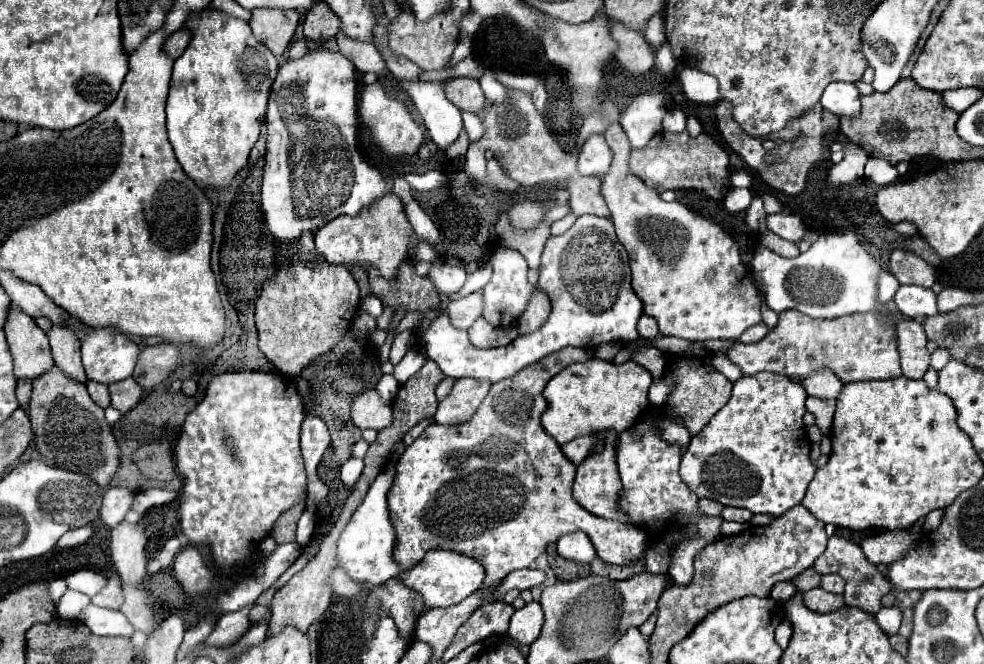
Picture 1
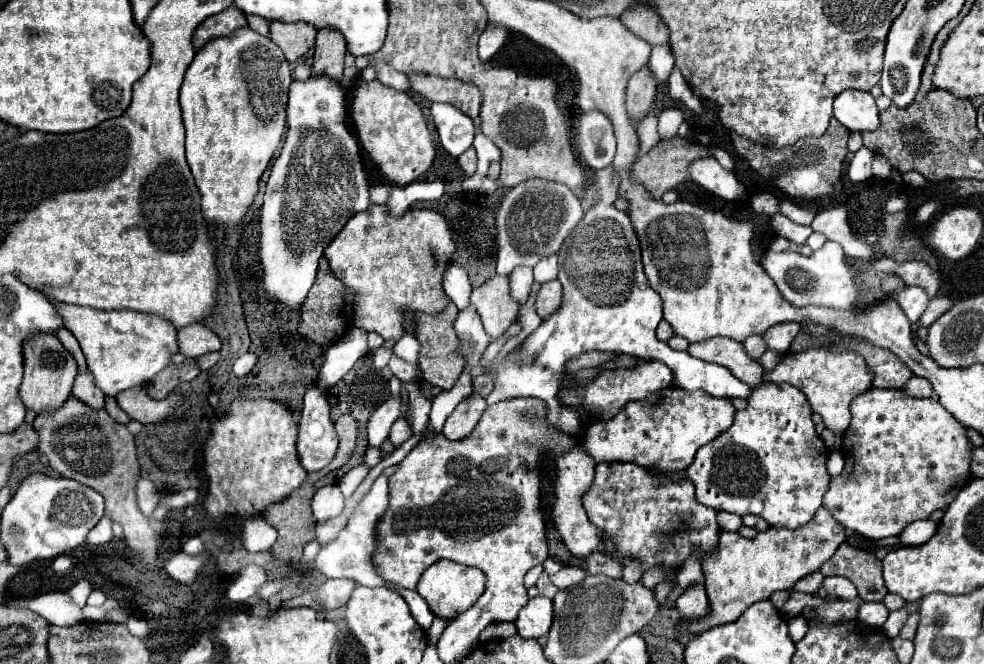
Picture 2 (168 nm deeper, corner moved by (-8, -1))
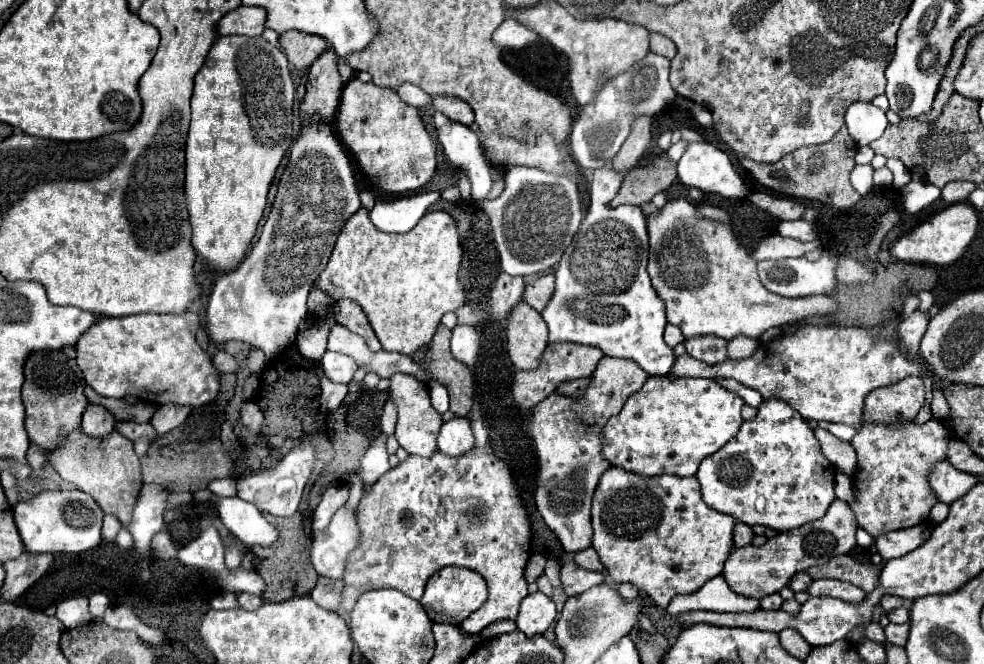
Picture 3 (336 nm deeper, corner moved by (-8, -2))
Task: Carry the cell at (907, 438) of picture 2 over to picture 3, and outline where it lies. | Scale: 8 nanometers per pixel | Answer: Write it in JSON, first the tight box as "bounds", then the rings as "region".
{"bounds":[850,420,950,538],"region":[[[928,420],[926,424],[906,422],[900,428],[864,424],[850,440],[858,454],[858,470],[854,476],[856,502],[850,508],[856,512],[860,528],[876,538],[890,530],[926,522],[930,508],[936,504],[926,472],[930,472],[930,464],[944,460],[948,440],[950,436],[946,436],[946,428],[938,420]]]}

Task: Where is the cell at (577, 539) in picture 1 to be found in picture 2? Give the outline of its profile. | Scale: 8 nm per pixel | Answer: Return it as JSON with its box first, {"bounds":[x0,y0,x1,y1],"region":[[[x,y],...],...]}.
{"bounds":[554,445,602,557],"region":[[[578,445],[572,451],[564,453],[562,457],[558,457],[556,461],[556,481],[554,481],[554,493],[556,493],[556,501],[554,501],[554,523],[564,539],[564,545],[568,547],[568,551],[576,557],[588,557],[590,553],[598,551],[602,541],[600,541],[600,531],[598,527],[594,527],[582,507],[582,497],[584,491],[590,487],[592,477],[594,477],[594,461],[590,459],[590,455]]]}

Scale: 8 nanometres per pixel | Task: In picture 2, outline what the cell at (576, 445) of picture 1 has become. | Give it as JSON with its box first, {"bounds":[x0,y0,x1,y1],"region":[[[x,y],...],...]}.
{"bounds":[582,387,736,471],"region":[[[668,387],[644,401],[630,401],[624,411],[610,421],[592,423],[584,433],[582,447],[596,463],[630,461],[640,467],[656,465],[664,471],[686,469],[702,445],[710,443],[732,425],[734,413],[736,409],[730,399],[718,399],[704,391],[684,393]]]}

